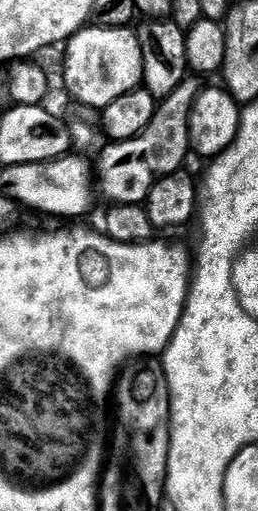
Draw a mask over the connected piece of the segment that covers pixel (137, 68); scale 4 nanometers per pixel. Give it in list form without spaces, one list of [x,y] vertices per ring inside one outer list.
[[[86,25],[64,44],[65,87],[85,109],[103,109],[123,93],[143,83],[143,55],[136,34],[128,26]]]

